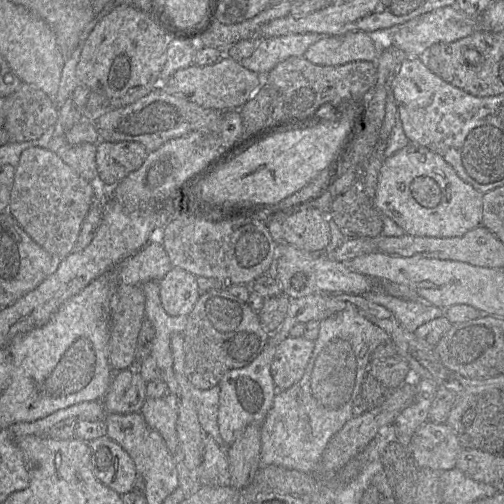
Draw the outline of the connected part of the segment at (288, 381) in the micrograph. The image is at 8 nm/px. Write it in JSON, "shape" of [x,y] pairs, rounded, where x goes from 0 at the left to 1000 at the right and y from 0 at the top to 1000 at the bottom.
{"shape":[[[569,669],[548,688],[538,744],[552,776],[589,760],[603,744],[623,679],[601,669]]]}

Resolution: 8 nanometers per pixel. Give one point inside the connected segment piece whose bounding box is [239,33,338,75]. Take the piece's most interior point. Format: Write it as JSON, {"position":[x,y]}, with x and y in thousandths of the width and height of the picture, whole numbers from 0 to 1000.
{"position":[534,103]}

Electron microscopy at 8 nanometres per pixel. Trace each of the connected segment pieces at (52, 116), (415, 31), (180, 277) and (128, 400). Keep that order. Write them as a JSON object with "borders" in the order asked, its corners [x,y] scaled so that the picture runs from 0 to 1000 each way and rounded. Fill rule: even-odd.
{"borders":[[[[54,165],[10,200],[10,256],[26,282],[73,278],[117,232],[117,212],[83,179]]],[[[901,10],[837,28],[798,50],[772,58],[778,62],[778,89],[802,101],[808,115],[839,115],[857,89],[901,83],[935,69],[952,56],[950,34],[927,32]]],[[[341,530],[315,558],[315,573],[321,609],[339,627],[371,627],[399,585],[391,550],[357,530]]],[[[270,732],[224,736],[218,770],[200,796],[210,819],[278,817],[288,794],[290,758]]]]}

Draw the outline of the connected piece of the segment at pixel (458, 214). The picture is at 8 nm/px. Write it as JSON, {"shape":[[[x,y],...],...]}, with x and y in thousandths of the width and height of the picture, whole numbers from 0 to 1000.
{"shape":[[[831,286],[808,290],[762,315],[740,397],[746,415],[815,468],[917,468],[954,446],[958,385],[919,359],[873,308]]]}

